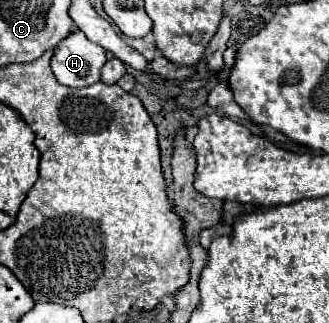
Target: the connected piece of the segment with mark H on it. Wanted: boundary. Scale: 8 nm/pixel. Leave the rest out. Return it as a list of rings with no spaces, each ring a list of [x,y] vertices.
[[[72,31],[52,55],[52,71],[60,85],[90,87],[100,81],[100,69],[106,63],[106,51],[88,41],[82,31]]]

